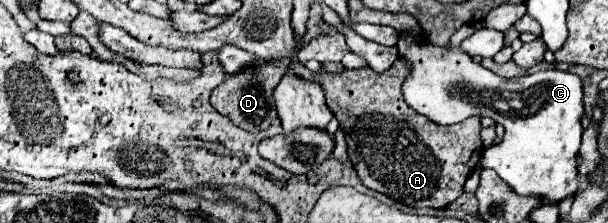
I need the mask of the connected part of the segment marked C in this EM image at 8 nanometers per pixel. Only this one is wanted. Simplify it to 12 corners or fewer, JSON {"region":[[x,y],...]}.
{"region":[[409,34],[403,96],[443,126],[503,124],[482,151],[541,204],[577,192],[583,78],[501,78],[459,50]]}

